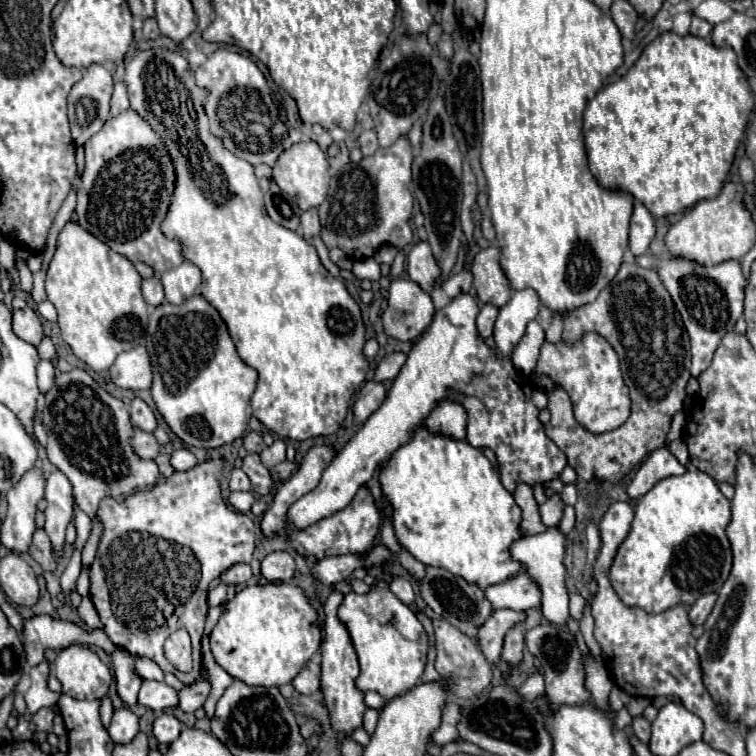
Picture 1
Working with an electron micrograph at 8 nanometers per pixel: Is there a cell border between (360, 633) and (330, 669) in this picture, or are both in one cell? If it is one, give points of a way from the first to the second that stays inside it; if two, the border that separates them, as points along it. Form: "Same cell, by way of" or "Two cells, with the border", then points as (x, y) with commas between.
Two cells, with the border (344, 595), (337, 615), (347, 626), (355, 651), (357, 652), (360, 673), (355, 681), (355, 685), (357, 689), (364, 692)

